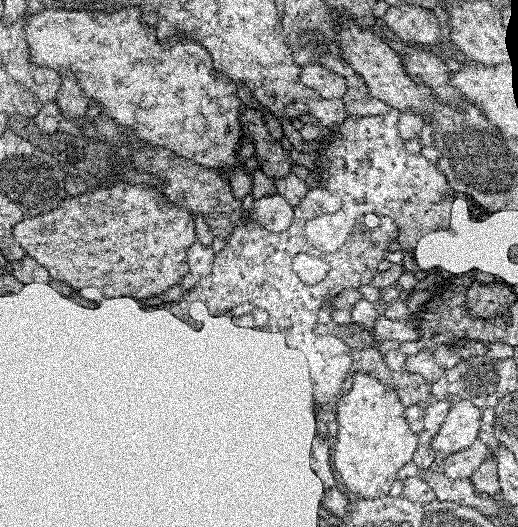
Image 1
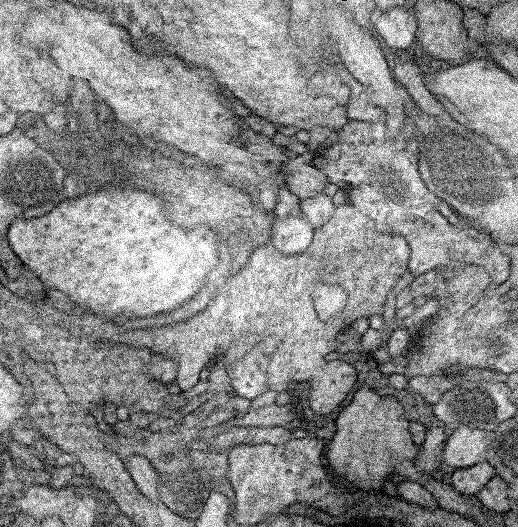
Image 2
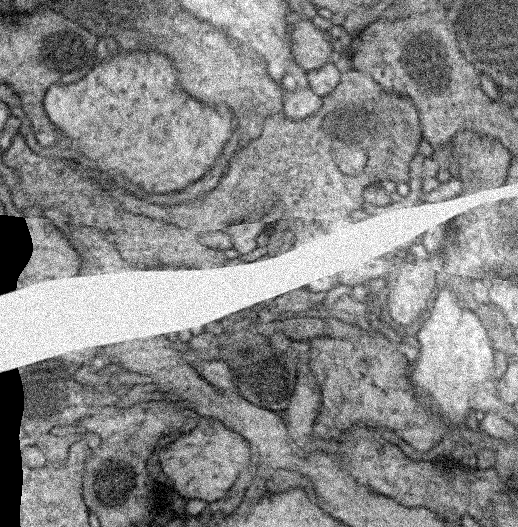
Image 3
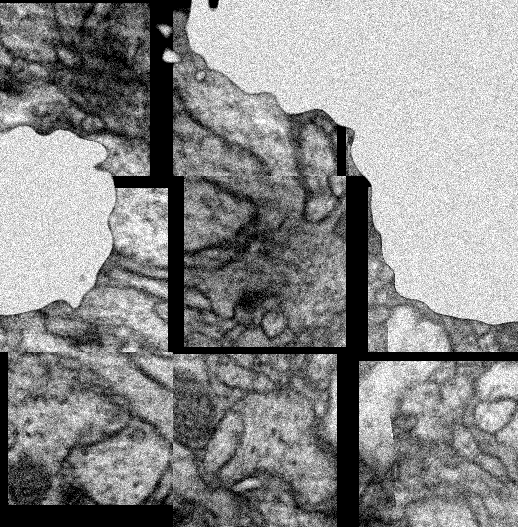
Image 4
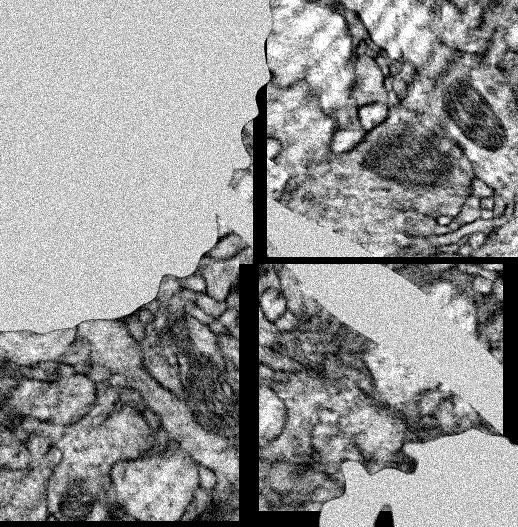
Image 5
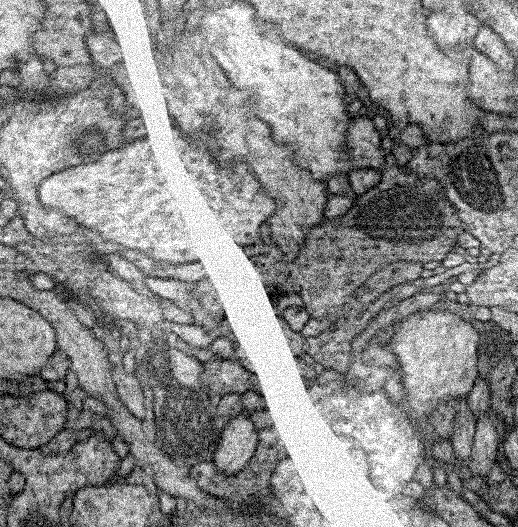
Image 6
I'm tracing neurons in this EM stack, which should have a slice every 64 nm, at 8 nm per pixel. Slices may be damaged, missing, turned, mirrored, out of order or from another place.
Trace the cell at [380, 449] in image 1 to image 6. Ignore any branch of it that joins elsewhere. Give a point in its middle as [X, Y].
[441, 349]

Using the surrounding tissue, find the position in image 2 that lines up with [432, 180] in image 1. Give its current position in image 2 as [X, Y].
[413, 182]

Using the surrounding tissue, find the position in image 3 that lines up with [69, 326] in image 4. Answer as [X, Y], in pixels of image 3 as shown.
[140, 254]

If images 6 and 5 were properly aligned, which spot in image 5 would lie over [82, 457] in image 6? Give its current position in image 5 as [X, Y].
[116, 431]

